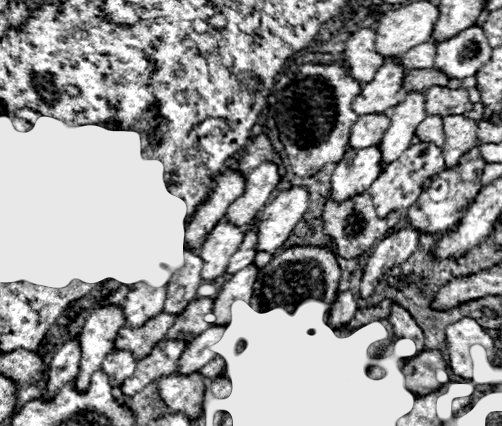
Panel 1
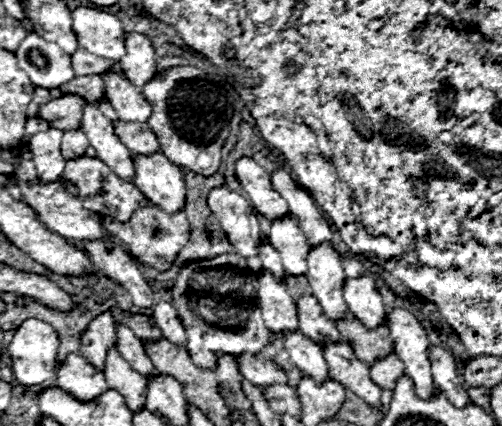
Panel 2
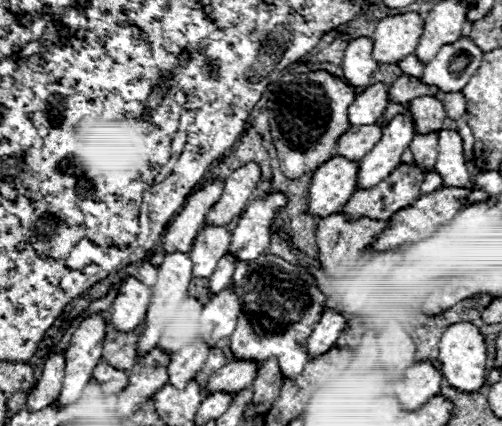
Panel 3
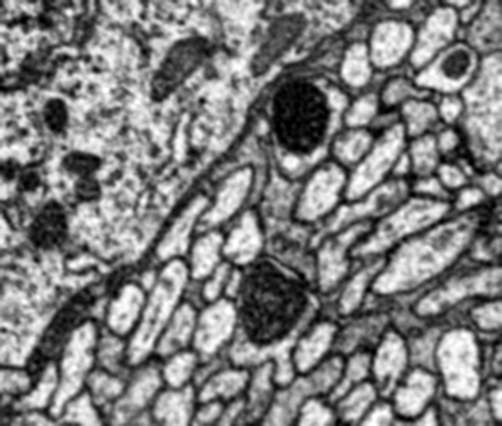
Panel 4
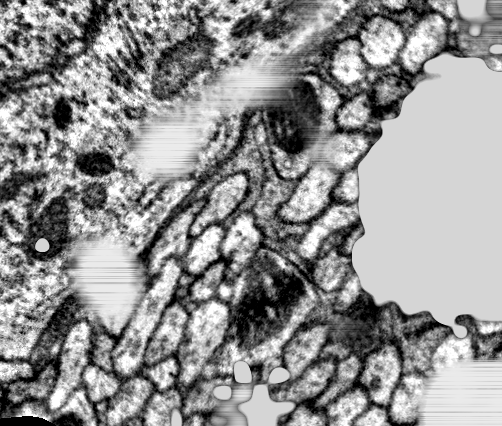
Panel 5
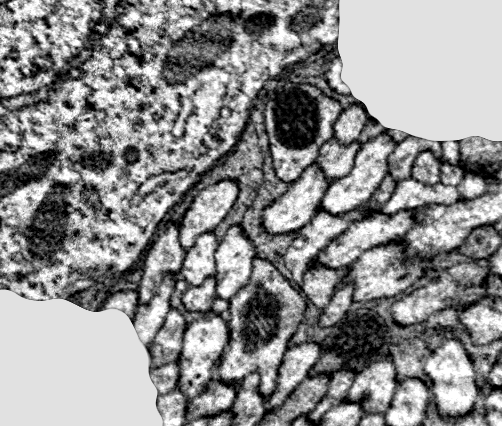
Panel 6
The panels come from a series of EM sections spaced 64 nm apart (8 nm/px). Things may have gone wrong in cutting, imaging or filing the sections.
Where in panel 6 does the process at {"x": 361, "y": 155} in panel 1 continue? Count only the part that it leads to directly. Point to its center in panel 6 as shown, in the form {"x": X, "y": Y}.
{"x": 301, "y": 205}

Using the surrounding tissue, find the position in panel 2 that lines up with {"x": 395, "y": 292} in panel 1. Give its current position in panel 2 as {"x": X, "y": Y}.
{"x": 104, "y": 293}

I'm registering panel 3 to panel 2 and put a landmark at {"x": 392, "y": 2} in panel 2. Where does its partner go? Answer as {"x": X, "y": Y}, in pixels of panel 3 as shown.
{"x": 109, "y": 2}

